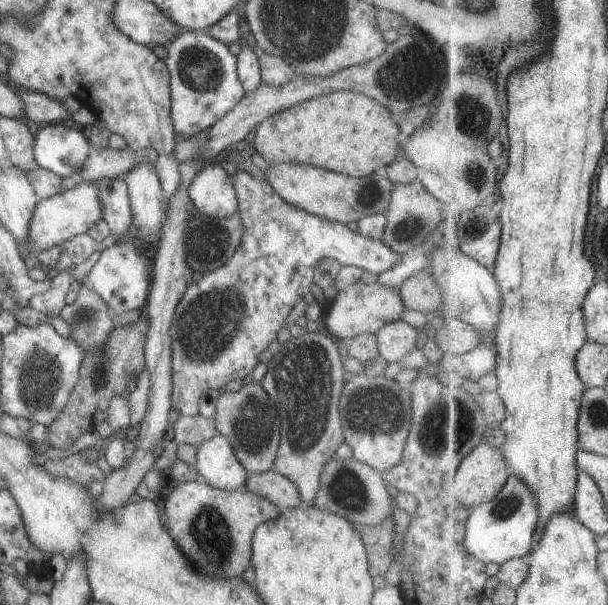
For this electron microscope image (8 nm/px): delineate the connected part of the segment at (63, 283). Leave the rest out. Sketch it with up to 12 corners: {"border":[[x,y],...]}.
{"border":[[67,266],[55,274],[46,291],[30,296],[37,312],[56,316],[74,280]]}

